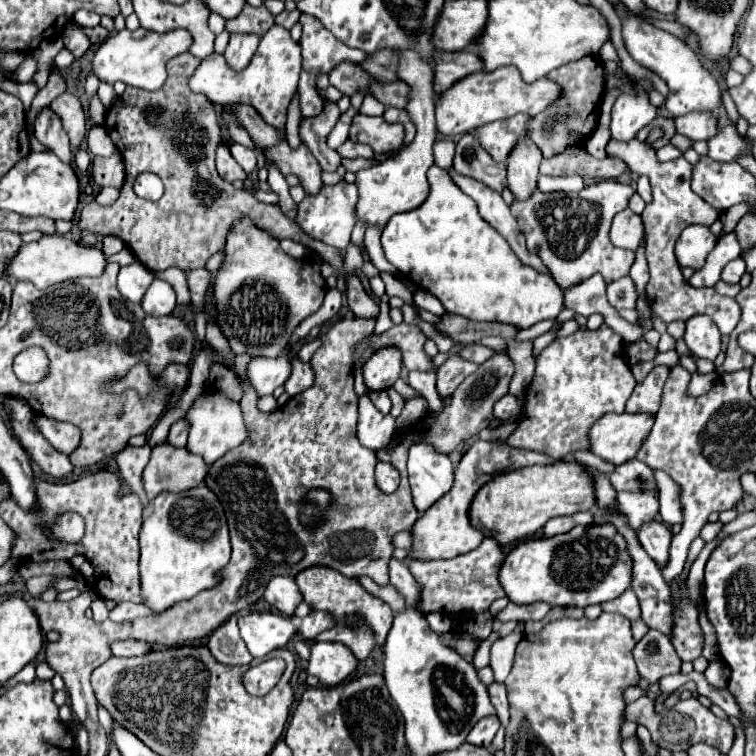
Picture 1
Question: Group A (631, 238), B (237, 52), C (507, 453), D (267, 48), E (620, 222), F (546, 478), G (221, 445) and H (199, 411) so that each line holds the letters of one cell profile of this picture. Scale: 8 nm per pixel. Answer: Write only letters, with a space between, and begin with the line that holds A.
A E
B
C
D
F
G H

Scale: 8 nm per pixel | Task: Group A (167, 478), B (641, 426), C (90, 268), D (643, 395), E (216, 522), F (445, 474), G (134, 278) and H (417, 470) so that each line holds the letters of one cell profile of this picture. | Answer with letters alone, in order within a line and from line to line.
A
B
C
D
E
F H
G

